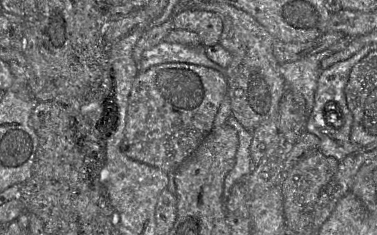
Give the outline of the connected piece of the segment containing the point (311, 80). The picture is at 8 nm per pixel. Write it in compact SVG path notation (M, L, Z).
M329 48L294 62L280 64L280 72L286 84L286 91L300 92L305 99L307 120L314 106L318 79L322 71L321 61L330 56Z

